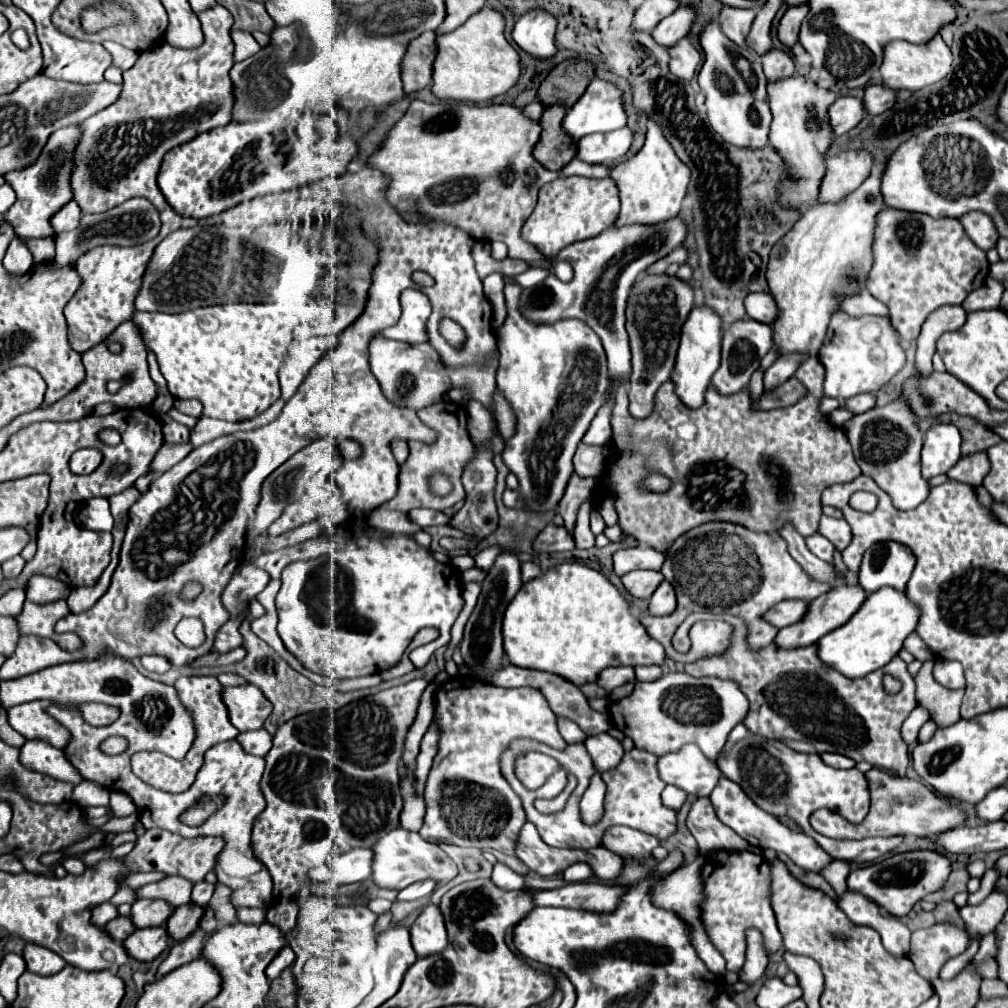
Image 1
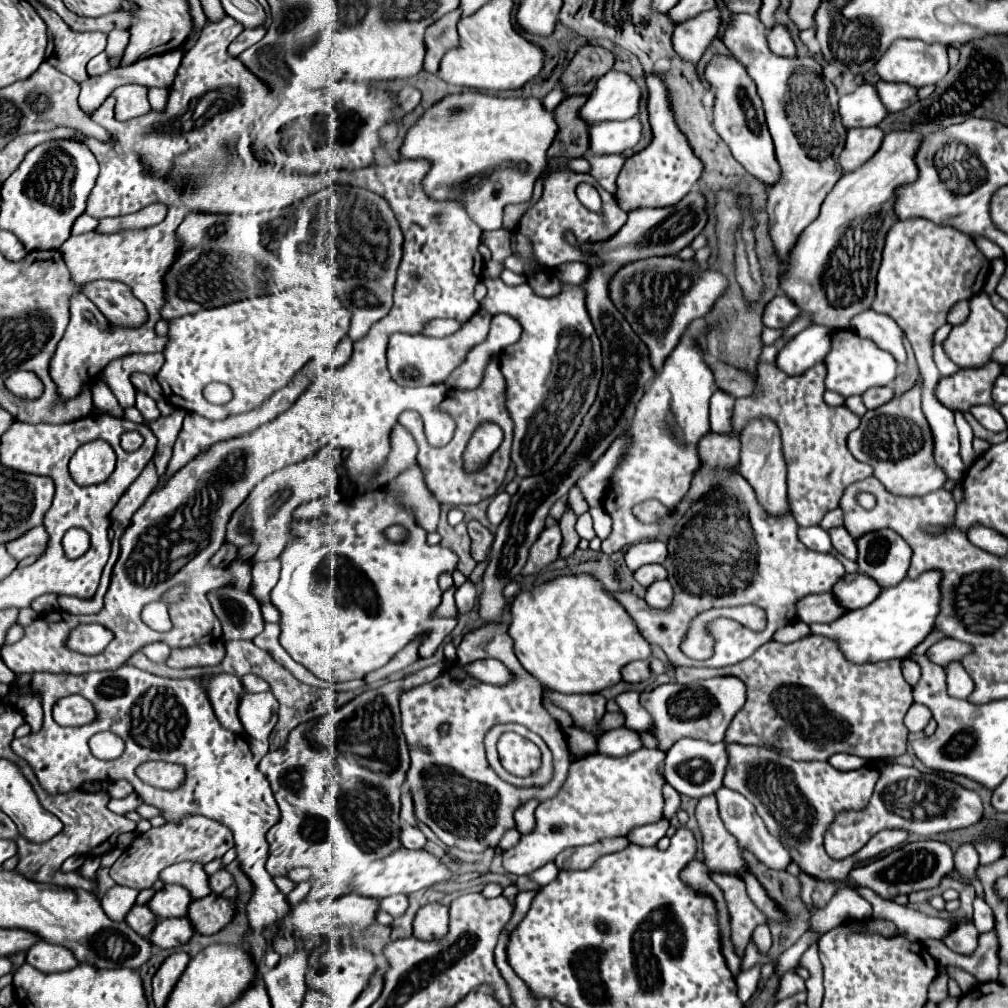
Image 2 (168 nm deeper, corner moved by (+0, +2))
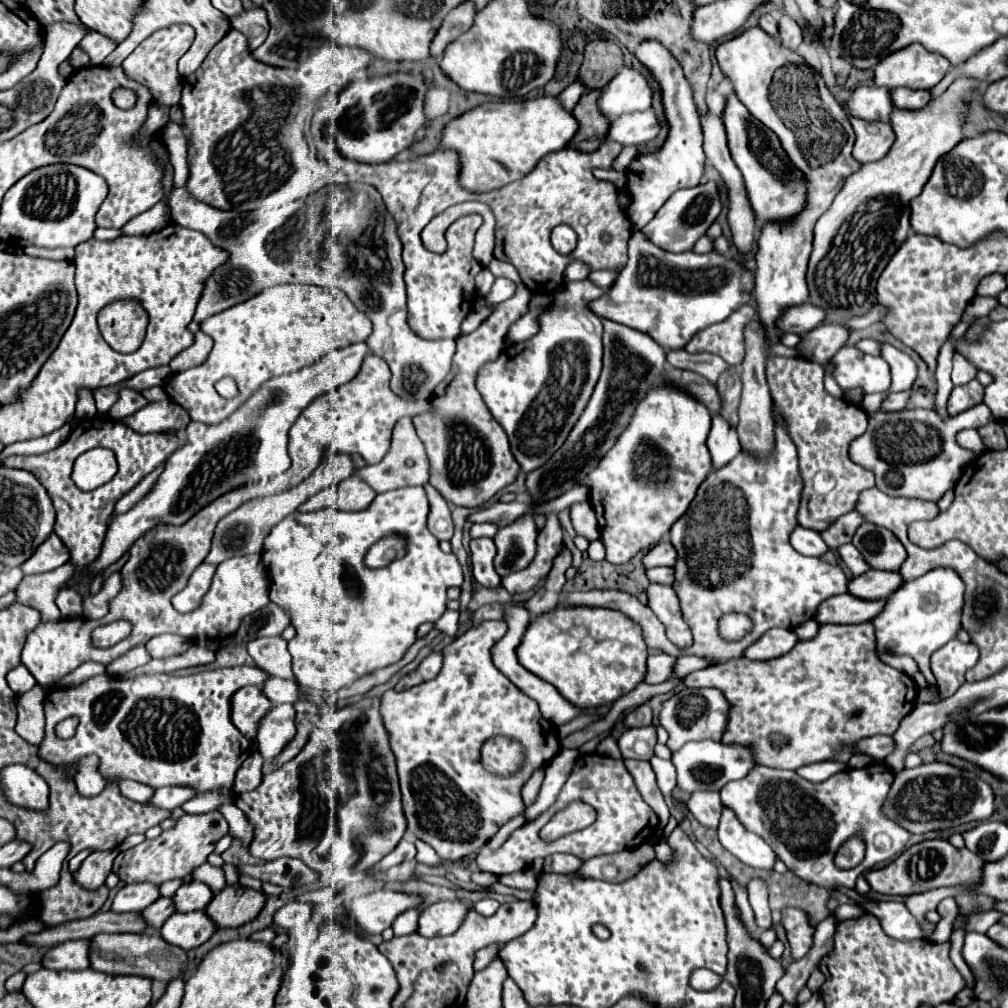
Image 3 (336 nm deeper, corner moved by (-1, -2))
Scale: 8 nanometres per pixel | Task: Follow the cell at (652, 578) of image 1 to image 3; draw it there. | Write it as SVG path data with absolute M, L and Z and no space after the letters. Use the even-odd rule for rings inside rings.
M651 568L647 570L649 582L659 582L659 584L673 584L673 568Z

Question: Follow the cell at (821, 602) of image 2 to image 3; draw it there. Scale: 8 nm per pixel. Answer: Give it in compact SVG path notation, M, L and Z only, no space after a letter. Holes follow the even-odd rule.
M851 594L833 596L831 600L825 600L819 604L815 612L815 622L819 624L857 624L857 622L869 622L879 610L883 608L885 600L859 600Z

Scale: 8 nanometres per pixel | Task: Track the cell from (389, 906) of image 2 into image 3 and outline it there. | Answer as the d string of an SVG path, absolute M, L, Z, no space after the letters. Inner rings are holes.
M413 908L399 914L391 926L395 930L395 936L407 936L407 934L417 932L417 918L419 918L419 912Z

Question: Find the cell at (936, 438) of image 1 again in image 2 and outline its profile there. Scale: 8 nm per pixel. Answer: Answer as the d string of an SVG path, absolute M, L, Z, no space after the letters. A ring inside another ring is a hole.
M922 218L898 220L898 224L890 228L890 236L886 236L886 248L878 272L878 290L872 304L872 310L890 316L912 344L922 374L922 410L934 434L936 462L944 468L946 476L954 480L960 480L966 468L958 452L960 444L954 416L934 396L940 372L932 358L932 338L934 332L946 324L946 316L956 302L970 300L982 292L988 272L990 260L976 248L974 240L966 238L962 232Z

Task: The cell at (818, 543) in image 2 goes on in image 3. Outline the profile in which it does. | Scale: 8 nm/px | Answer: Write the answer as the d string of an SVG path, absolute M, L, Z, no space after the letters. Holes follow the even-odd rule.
M797 526L791 534L791 546L805 554L805 556L823 556L829 546L825 544L825 540L821 538L819 532L815 530L809 530L809 528L803 528L803 526Z

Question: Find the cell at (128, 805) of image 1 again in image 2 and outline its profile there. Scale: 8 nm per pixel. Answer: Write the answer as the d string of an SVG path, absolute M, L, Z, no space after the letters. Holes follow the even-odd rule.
M116 780L116 782L112 782L108 786L108 792L110 792L112 798L126 798L128 794L134 792L134 788L132 788L132 784L128 780Z

